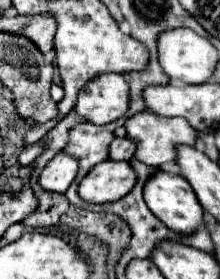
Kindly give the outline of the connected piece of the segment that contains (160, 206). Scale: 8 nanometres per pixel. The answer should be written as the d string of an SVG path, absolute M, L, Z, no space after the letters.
M162 170L156 172L144 186L144 200L146 200L148 208L152 210L152 214L176 234L190 236L190 234L198 232L198 228L204 224L204 210L196 198L196 194L194 194L192 186L180 176L170 176Z

